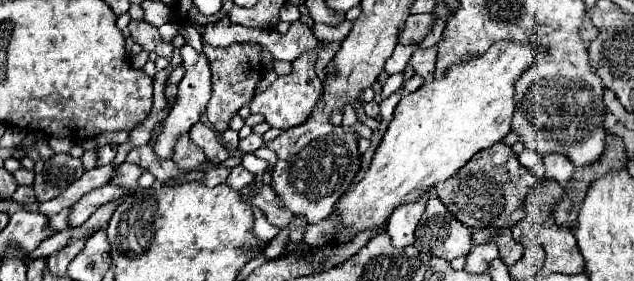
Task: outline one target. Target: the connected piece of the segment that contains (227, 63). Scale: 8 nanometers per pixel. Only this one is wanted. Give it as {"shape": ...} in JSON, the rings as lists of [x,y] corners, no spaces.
{"shape":[[[241,42],[241,44],[231,44],[227,48],[215,48],[209,44],[203,44],[203,52],[209,58],[211,64],[211,100],[207,104],[207,118],[213,124],[213,128],[223,134],[229,128],[231,118],[239,112],[241,106],[247,106],[253,96],[255,96],[255,88],[263,78],[263,64],[261,64],[261,50],[263,46],[253,44],[253,42]]]}

